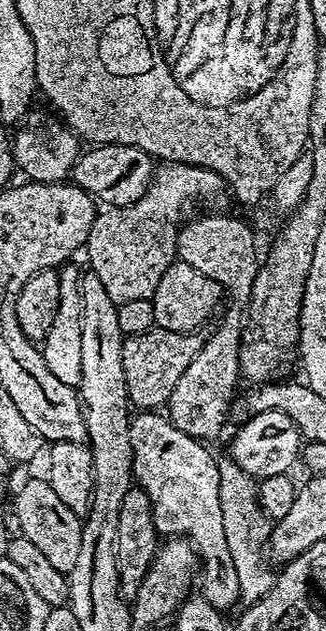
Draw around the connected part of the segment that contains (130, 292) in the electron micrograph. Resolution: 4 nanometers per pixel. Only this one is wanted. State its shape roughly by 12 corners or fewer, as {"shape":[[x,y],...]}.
{"shape":[[163,164],[132,206],[96,213],[116,304],[154,299],[193,198],[220,184]]}

